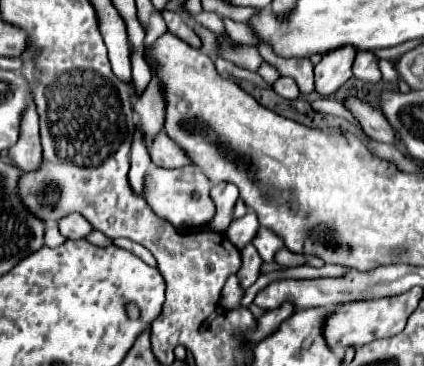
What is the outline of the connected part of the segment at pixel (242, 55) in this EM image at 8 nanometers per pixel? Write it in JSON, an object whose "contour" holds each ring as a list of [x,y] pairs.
{"contour":[[[220,36],[220,44],[224,46],[224,52],[220,54],[222,58],[226,58],[226,60],[230,60],[230,62],[242,66],[242,68],[258,70],[260,62],[262,62],[262,56],[260,56],[255,47],[240,44],[238,48],[232,48],[230,44],[226,44],[226,40],[224,40],[222,36]]]}

